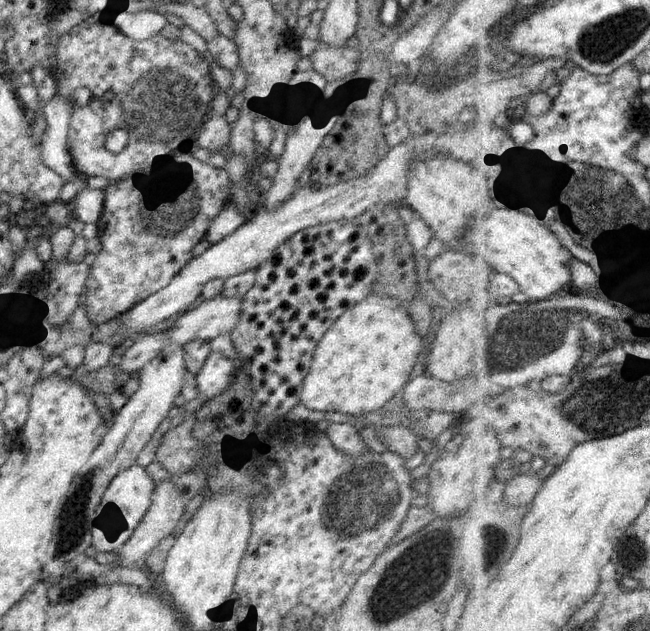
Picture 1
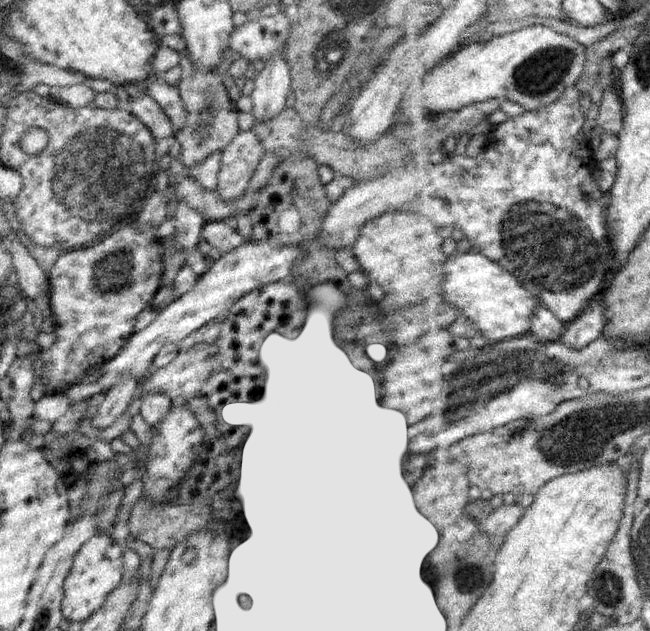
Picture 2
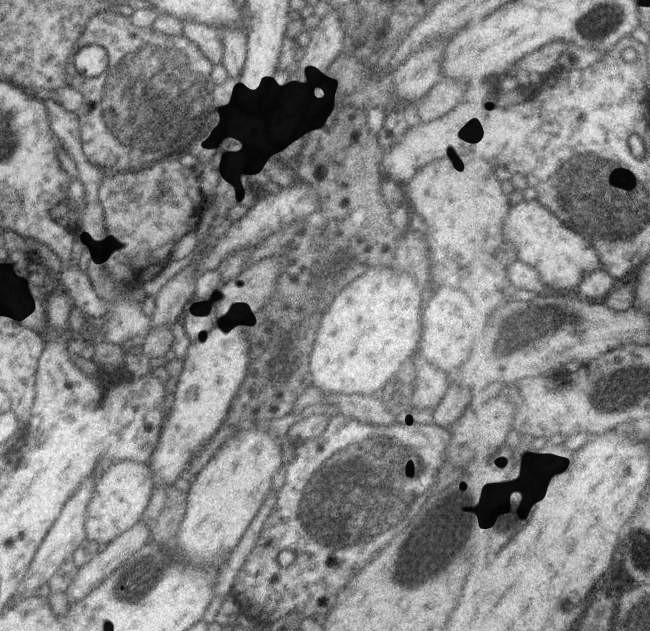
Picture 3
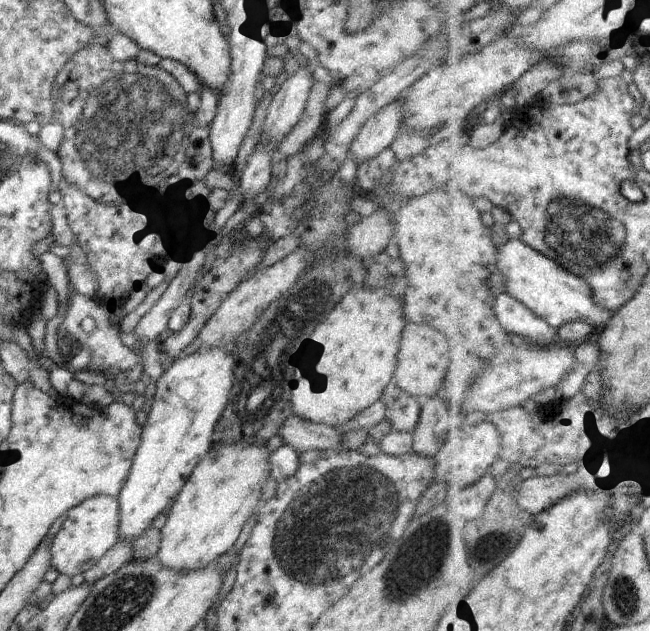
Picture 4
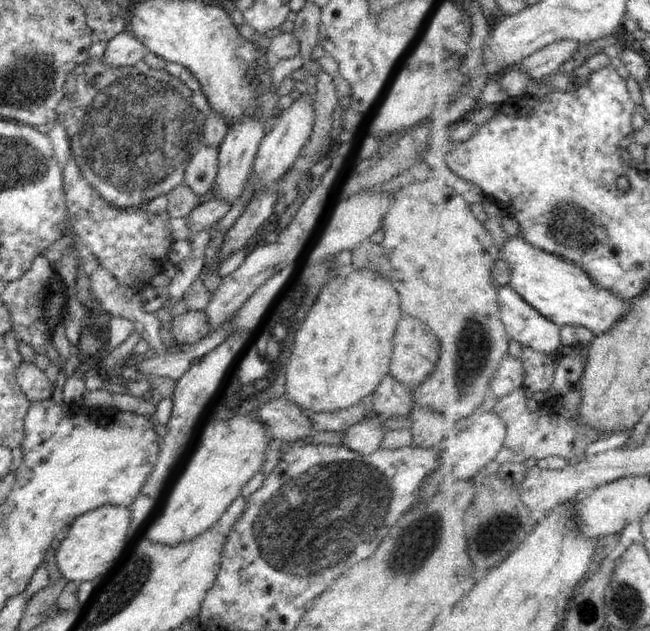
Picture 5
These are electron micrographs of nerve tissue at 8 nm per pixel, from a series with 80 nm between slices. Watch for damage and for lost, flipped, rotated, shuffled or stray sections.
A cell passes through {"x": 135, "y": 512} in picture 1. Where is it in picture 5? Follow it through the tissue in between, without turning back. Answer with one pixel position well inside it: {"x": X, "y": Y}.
{"x": 94, "y": 540}

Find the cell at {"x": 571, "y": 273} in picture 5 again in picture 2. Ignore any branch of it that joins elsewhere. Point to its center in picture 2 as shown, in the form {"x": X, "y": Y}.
{"x": 504, "y": 308}

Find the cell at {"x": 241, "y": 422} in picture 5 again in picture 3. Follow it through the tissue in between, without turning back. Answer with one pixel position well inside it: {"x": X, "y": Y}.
{"x": 227, "y": 494}

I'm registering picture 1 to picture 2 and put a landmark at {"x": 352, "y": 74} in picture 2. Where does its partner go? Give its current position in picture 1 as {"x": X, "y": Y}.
{"x": 420, "y": 23}

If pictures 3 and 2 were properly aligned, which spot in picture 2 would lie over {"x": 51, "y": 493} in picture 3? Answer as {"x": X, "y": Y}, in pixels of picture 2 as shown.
{"x": 20, "y": 574}

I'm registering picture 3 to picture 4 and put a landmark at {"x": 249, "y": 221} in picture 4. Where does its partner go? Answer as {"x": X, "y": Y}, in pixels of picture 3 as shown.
{"x": 272, "y": 187}

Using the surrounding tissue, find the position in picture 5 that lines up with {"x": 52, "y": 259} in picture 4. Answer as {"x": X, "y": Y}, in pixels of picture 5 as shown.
{"x": 60, "y": 264}

